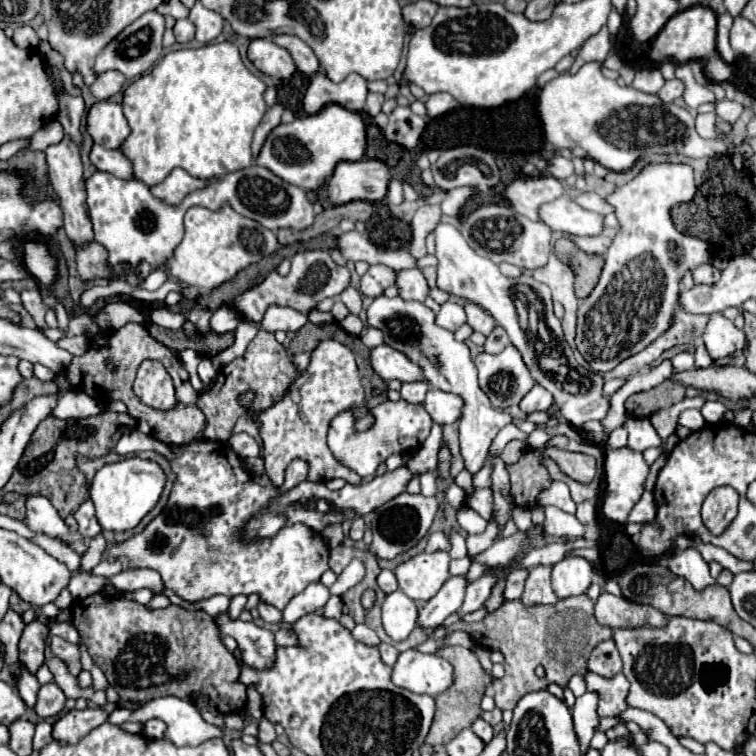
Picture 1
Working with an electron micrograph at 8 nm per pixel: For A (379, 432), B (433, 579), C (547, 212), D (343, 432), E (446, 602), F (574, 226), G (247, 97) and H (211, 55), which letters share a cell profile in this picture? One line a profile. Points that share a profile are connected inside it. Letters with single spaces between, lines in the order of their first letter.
A D
B
C F
E
G H

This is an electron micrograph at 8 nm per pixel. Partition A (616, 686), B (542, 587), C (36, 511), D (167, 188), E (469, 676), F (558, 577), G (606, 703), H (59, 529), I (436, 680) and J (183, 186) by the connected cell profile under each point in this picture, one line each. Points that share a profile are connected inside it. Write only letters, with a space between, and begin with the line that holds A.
A G
B
C H
D J
E
F
I

